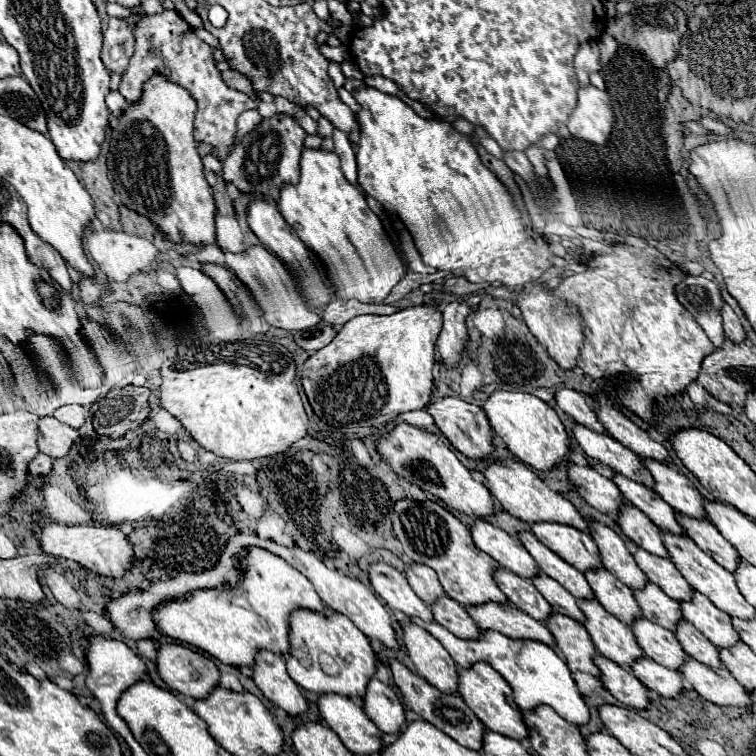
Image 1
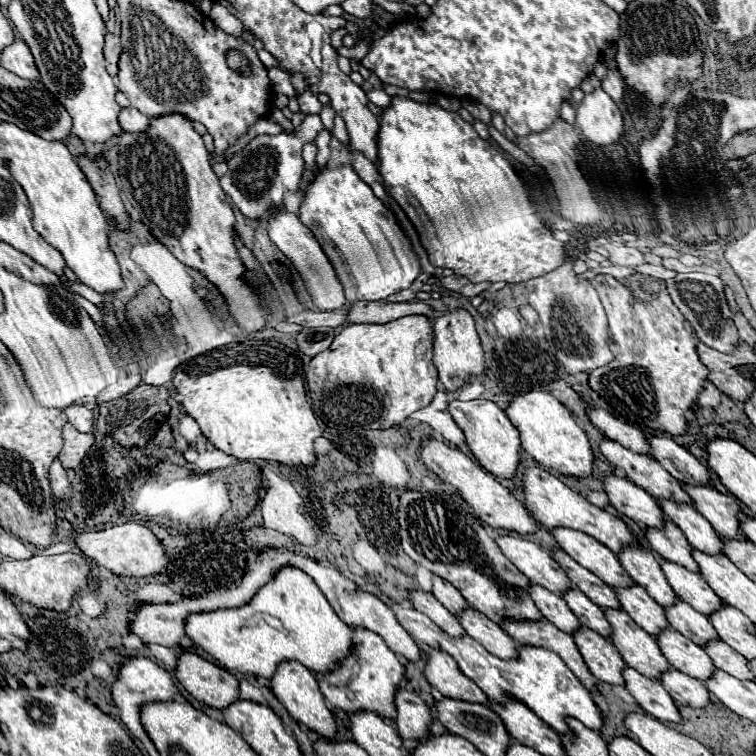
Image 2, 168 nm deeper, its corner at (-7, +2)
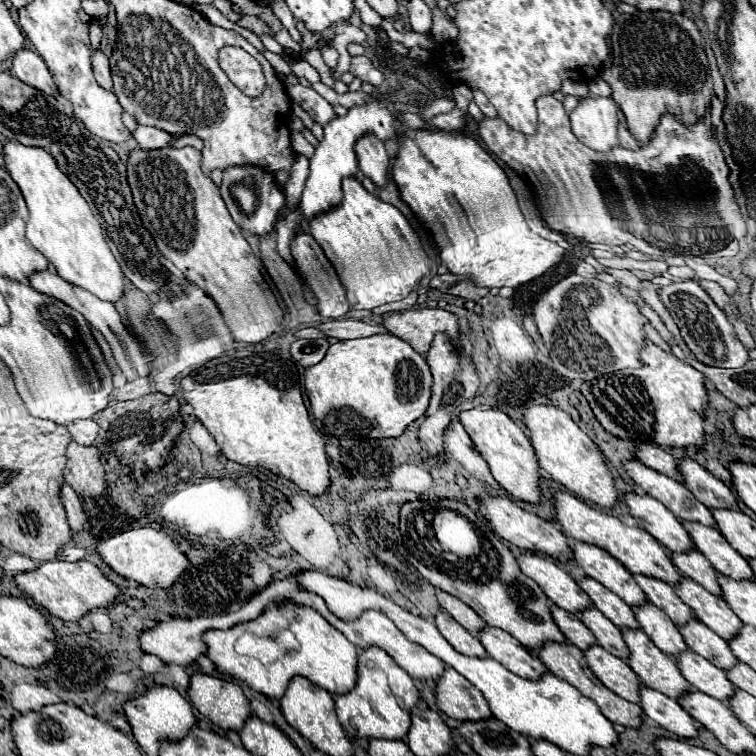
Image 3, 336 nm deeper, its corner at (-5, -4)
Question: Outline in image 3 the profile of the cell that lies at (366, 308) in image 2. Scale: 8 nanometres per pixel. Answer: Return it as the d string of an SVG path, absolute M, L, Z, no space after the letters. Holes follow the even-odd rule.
M411 308L403 312L393 312L383 318L381 326L389 334L411 344L419 344L425 340L425 348L415 348L419 354L425 354L429 350L437 332L449 334L453 340L459 338L457 316L441 308Z

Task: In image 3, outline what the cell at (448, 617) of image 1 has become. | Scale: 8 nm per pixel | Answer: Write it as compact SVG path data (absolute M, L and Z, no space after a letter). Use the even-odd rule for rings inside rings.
M485 626L479 632L479 642L487 650L487 656L509 668L517 676L525 676L529 680L537 680L541 672L547 672L547 668L541 664L535 652L529 654L525 646L521 646L513 636L509 636L505 630Z

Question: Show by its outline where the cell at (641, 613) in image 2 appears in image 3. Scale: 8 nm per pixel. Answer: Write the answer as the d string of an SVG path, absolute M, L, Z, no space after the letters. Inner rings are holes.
M645 602L641 606L633 606L633 612L641 630L661 652L677 656L679 652L687 650L687 644L683 642L679 628L665 616L663 610L653 606L651 602Z

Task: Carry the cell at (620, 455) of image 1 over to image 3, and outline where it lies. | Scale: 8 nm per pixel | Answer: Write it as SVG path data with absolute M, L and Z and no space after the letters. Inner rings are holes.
M639 460L623 462L623 470L631 476L631 480L641 486L649 496L657 498L663 506L667 506L681 520L695 520L705 526L715 526L709 508L705 508L681 482L667 478L665 474L647 468Z

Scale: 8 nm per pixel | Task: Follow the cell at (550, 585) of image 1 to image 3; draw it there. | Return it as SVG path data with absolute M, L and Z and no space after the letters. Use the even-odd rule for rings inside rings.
M589 606L585 608L581 614L579 614L581 622L593 632L595 640L599 646L603 646L607 652L611 652L613 656L621 658L621 660L627 660L629 656L629 650L627 650L627 644L623 642L623 636L621 636L621 630L609 620L605 618L597 608Z

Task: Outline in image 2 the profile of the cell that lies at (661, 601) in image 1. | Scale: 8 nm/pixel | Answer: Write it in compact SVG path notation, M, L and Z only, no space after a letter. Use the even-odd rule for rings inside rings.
M677 600L673 606L665 608L665 614L671 628L675 628L677 632L681 632L685 638L693 640L699 646L705 646L707 642L713 642L717 638L709 618L699 614L693 606L689 606L683 600Z

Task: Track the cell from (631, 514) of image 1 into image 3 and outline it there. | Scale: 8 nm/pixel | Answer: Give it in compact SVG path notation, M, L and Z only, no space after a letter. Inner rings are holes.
M693 548L689 552L671 552L671 562L681 574L695 580L711 594L717 594L717 596L721 594L719 584L717 584L717 572L699 550Z

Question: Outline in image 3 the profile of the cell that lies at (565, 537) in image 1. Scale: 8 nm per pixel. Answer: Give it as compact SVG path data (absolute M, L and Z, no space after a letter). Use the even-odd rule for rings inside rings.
M575 542L571 550L573 560L585 570L589 578L603 584L607 590L625 600L629 606L647 602L643 590L635 584L631 572L621 562L617 562L609 552L585 542Z

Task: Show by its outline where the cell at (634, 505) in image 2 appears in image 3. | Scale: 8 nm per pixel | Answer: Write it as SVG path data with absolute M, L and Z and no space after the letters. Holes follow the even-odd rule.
M627 492L623 494L623 502L629 508L629 514L637 520L641 528L645 528L657 542L661 542L671 552L687 552L693 548L693 542L681 520L673 516L659 500L647 494Z

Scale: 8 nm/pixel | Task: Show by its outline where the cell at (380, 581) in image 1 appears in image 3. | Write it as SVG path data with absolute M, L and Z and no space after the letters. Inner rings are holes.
M439 610L435 614L435 624L439 628L439 632L443 634L443 638L461 654L467 656L485 656L485 648L481 646L481 642L471 636L461 624L457 624L447 612Z

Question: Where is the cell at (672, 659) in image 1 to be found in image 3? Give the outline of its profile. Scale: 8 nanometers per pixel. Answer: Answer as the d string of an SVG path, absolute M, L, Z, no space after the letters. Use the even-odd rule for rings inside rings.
M685 650L675 658L675 662L677 662L683 678L693 688L697 688L721 702L725 702L733 694L735 686L727 680L725 672L721 668L713 666L709 660L705 660L697 652Z

